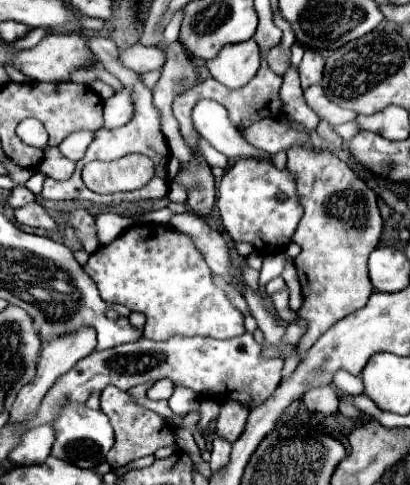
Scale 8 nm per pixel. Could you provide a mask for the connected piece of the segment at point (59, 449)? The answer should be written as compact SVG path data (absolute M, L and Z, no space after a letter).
M68 403L62 413L52 421L56 429L56 443L52 447L52 455L58 459L64 459L72 465L78 465L82 469L96 469L100 463L106 461L106 453L114 445L114 429L108 421L108 417L102 411L92 411L86 405Z

